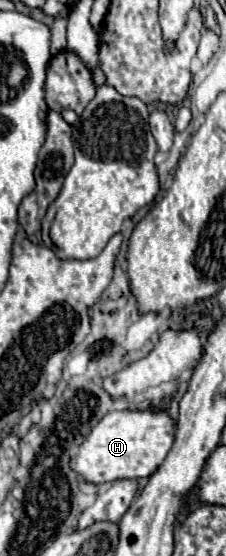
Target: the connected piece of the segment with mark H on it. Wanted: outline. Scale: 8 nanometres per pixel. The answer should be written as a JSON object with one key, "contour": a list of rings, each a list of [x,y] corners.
{"contour":[[[166,408],[152,410],[122,410],[108,412],[94,428],[92,434],[80,444],[80,452],[72,458],[72,470],[88,482],[114,482],[120,478],[148,478],[152,476],[174,442],[174,420]]]}

